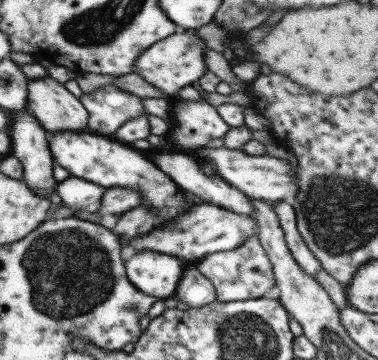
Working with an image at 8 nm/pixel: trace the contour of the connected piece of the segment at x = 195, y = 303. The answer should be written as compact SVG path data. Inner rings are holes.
M183 263L182 276L178 281L174 296L189 308L199 308L215 300L214 287L191 263Z

